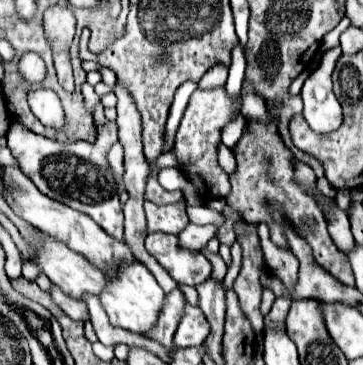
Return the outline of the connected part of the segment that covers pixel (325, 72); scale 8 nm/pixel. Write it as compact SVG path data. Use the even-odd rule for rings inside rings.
M333 48L325 52L319 60L319 66L309 74L301 90L305 104L303 118L307 120L309 128L317 134L333 132L343 122L341 104L337 102L331 90L331 74L339 56L341 56L341 48Z

